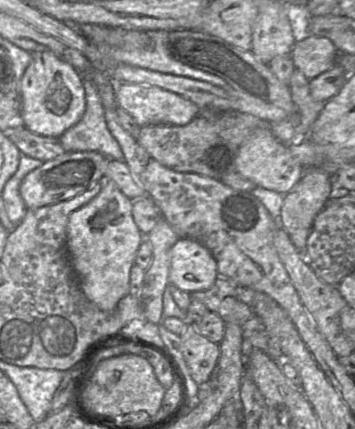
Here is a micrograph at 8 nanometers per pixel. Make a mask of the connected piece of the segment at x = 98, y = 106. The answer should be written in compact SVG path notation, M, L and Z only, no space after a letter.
M82 77L85 112L77 124L64 132L59 141L66 152L95 151L108 159L124 161L118 142L110 133L100 95L94 83Z

